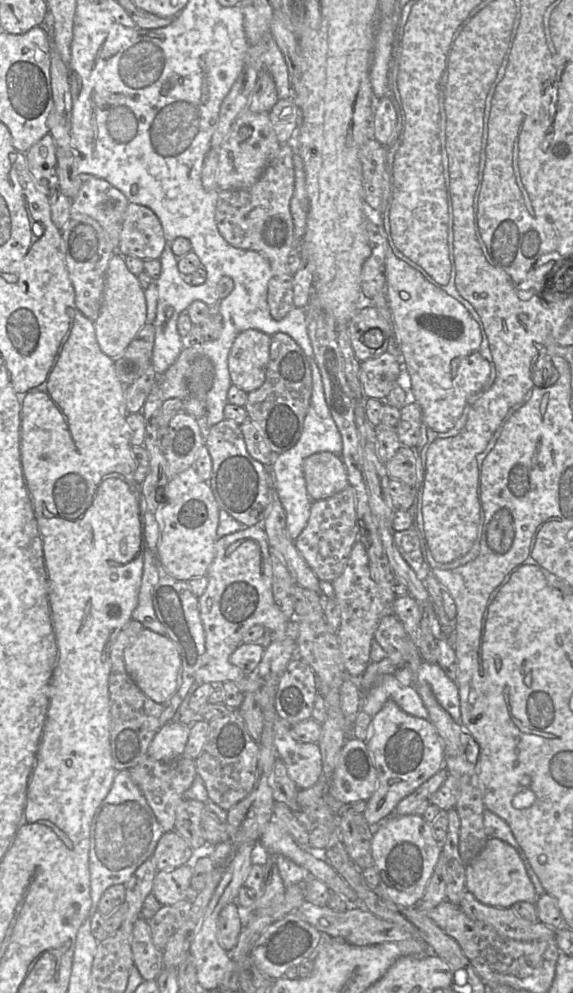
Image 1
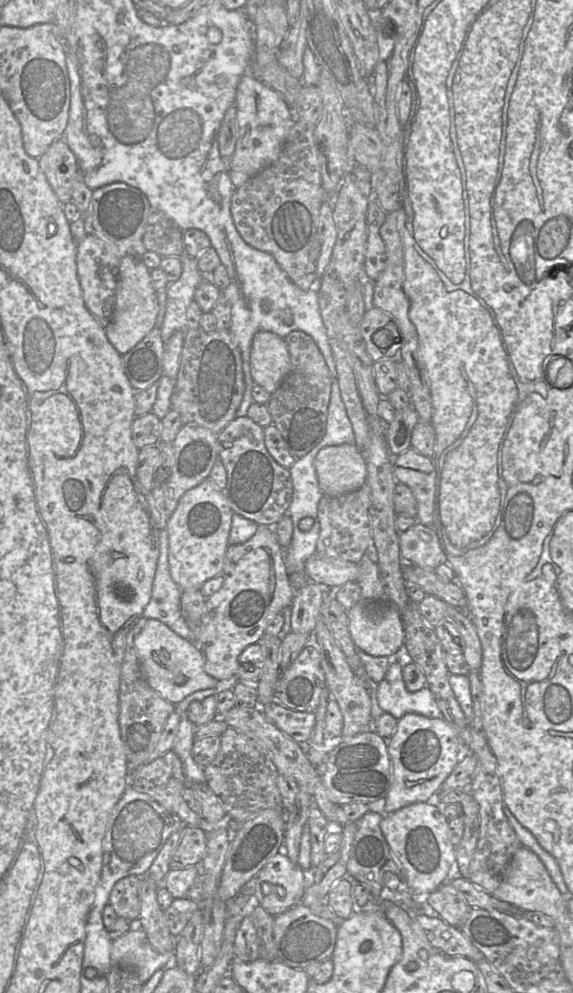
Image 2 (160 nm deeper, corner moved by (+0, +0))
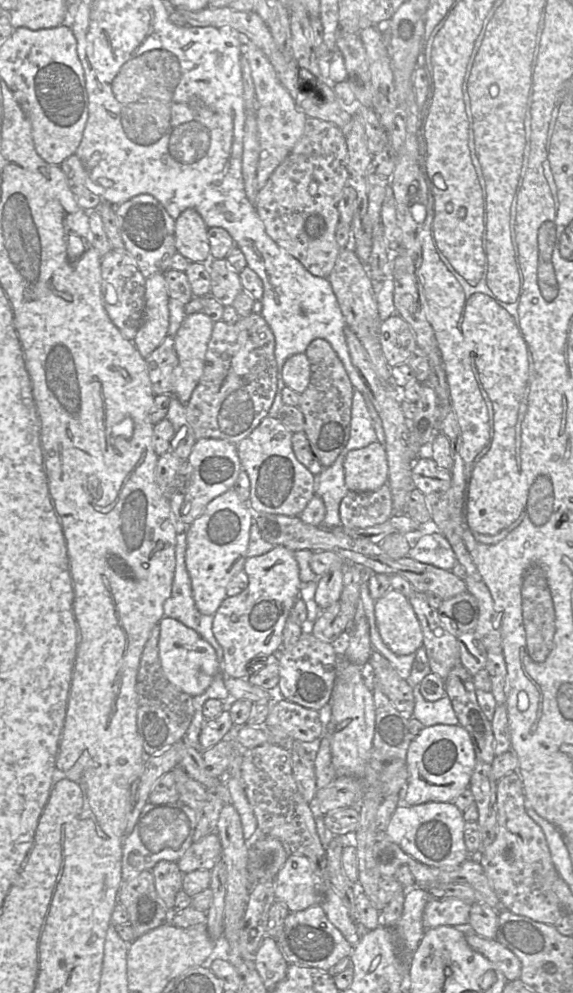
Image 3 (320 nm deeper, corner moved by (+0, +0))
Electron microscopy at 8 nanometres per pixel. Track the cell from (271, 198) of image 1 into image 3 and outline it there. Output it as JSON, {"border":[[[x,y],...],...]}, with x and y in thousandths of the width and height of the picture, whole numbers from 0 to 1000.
{"border":[[[536,119],[525,139],[449,194],[442,204],[452,220],[461,225],[464,235],[487,249],[517,260],[536,273],[551,279],[572,280],[595,253],[614,249],[614,223],[613,225],[599,225],[590,210],[590,205],[606,188],[613,188],[627,198],[630,222],[639,217],[637,181],[621,181],[611,177],[600,133],[576,123]]]}

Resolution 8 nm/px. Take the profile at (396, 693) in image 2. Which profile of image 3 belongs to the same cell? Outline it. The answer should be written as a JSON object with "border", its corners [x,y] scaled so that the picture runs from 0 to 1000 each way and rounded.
{"border":[[[731,692],[723,693],[724,712],[721,723],[735,726],[742,731],[761,729],[799,730],[799,724],[782,702],[750,706],[731,697]]]}

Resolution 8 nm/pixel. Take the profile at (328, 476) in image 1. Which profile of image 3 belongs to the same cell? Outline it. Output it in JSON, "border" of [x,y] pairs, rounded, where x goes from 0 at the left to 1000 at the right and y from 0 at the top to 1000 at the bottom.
{"border":[[[661,445],[606,454],[599,470],[602,487],[611,495],[656,494],[675,487],[675,458],[668,447]]]}

